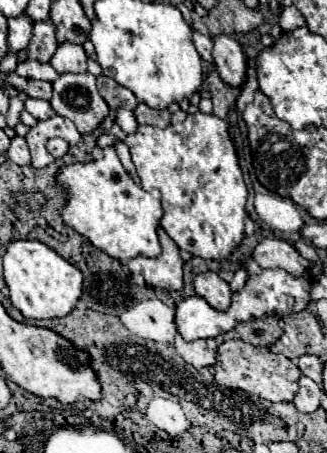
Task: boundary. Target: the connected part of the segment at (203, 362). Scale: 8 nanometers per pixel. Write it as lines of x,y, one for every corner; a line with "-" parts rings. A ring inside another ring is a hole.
181,335
175,337
175,349
177,353
185,359
185,363
193,365
193,367
211,367
215,363
215,349
205,341
205,339
197,339
193,343
183,341

